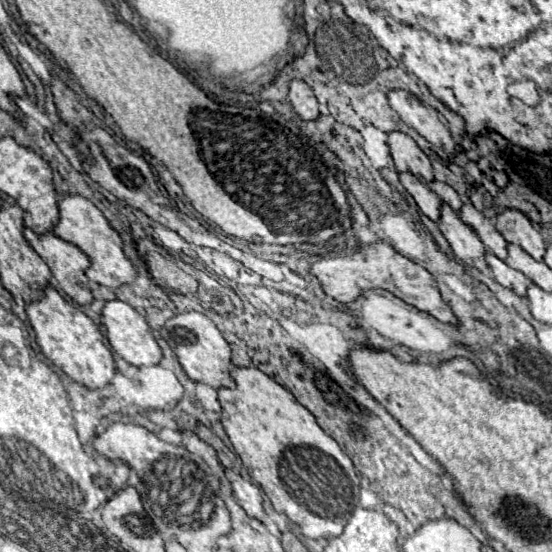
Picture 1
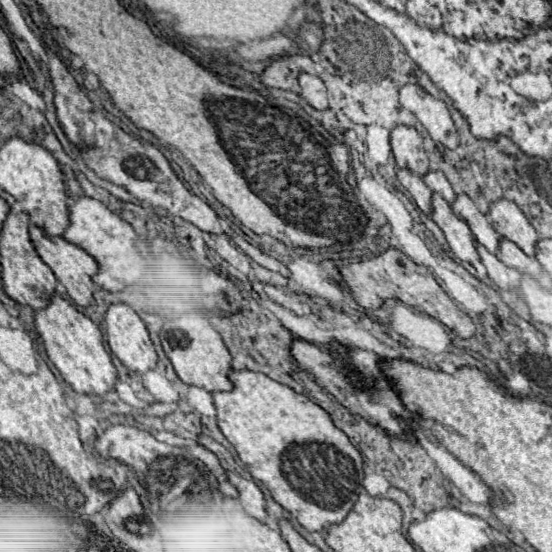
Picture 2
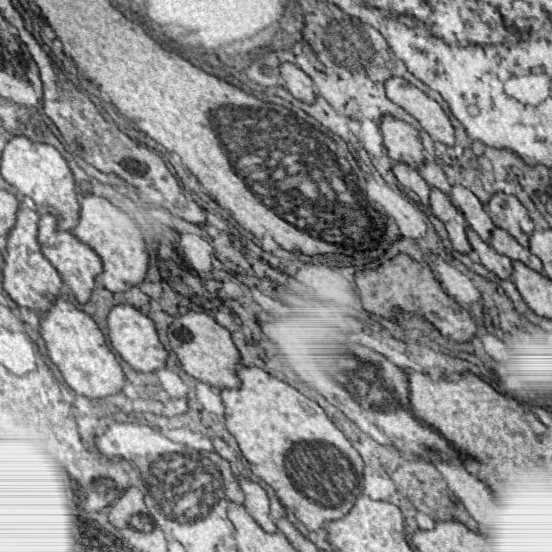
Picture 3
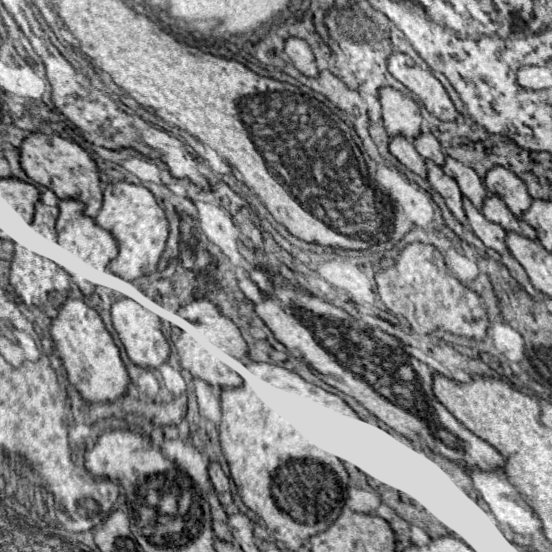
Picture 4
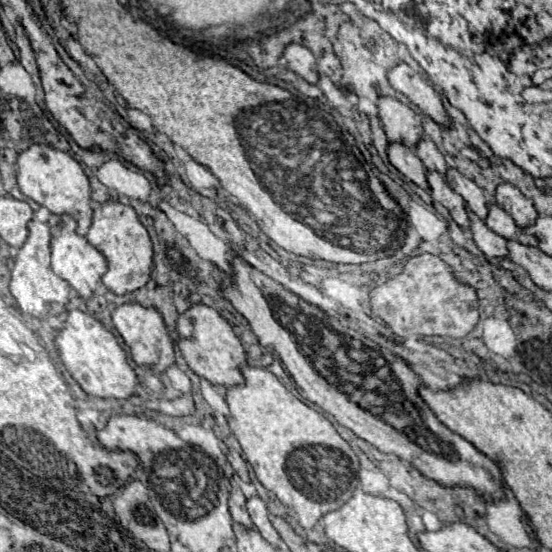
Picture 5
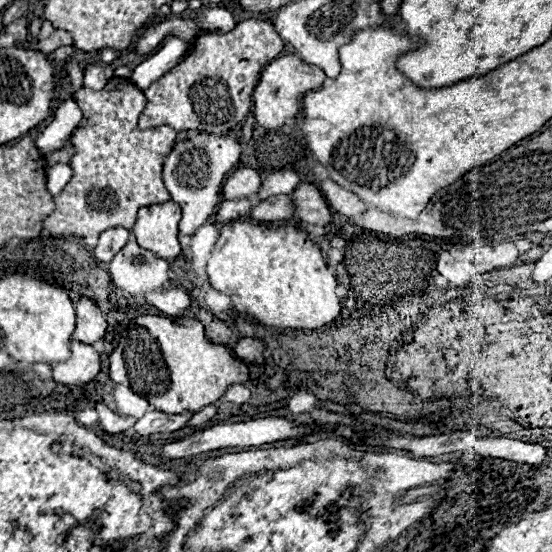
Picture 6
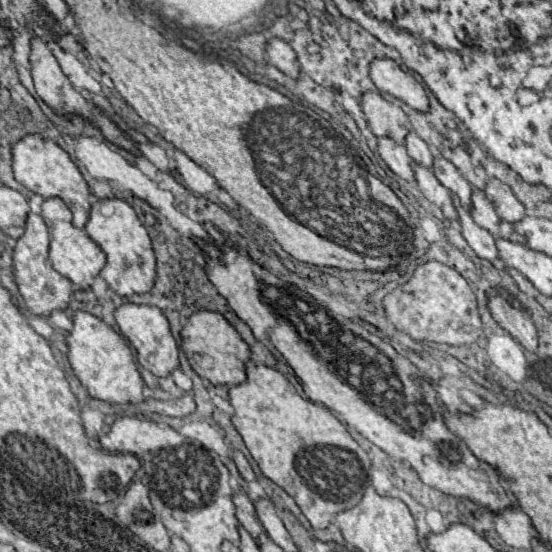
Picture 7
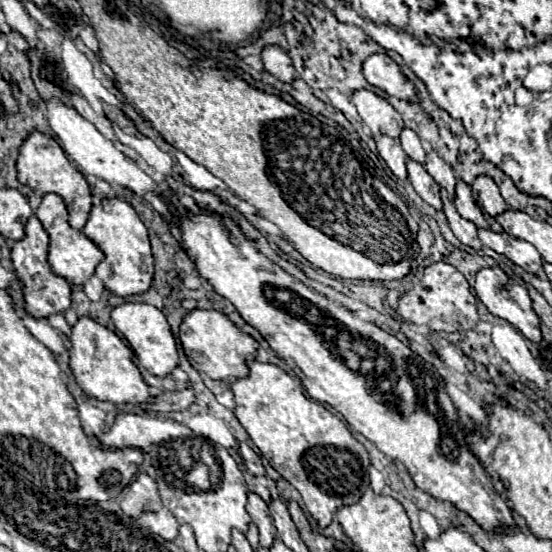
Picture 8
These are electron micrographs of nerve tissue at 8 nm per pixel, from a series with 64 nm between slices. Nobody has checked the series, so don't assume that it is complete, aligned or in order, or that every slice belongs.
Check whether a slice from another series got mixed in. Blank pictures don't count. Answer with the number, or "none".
6

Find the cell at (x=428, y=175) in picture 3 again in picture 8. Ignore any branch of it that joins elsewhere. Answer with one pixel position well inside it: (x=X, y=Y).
(x=410, y=142)

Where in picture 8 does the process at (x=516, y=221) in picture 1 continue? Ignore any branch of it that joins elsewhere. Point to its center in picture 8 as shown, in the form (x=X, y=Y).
(x=485, y=191)

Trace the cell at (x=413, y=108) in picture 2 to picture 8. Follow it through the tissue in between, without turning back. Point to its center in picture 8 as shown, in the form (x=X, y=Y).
(x=383, y=72)

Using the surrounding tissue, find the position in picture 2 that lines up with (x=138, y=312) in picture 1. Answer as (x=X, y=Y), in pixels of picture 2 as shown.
(x=136, y=315)

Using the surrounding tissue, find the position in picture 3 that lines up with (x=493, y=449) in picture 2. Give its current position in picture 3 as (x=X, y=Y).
(x=494, y=458)

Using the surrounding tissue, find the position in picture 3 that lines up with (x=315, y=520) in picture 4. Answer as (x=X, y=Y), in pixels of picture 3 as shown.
(x=336, y=502)

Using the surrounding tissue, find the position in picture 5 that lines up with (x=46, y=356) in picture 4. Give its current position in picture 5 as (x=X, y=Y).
(x=44, y=361)

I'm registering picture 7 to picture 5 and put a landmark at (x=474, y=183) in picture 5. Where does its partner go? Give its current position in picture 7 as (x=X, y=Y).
(x=466, y=184)

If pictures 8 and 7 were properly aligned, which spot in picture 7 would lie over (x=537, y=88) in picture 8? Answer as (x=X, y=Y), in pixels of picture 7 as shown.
(x=535, y=91)

